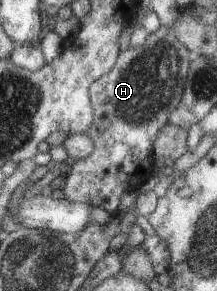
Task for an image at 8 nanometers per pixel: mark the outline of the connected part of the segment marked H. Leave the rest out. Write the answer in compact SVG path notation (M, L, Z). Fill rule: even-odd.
M163 24L147 35L145 42L119 53L115 66L94 80L89 89L90 101L94 112L93 122L87 136L94 142L91 156L75 160L66 184L62 189L67 200L93 204L115 214L125 192L136 192L139 186L154 171L154 140L162 126L168 123L171 111L181 105L184 84L190 67L189 49L179 40L177 33Z

